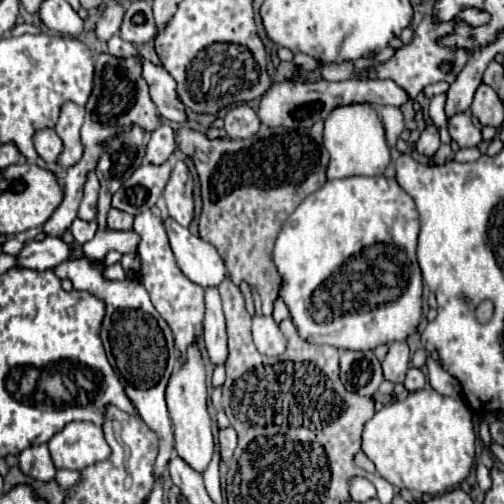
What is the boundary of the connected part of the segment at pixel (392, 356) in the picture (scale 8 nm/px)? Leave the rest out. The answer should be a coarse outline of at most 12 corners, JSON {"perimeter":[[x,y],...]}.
{"perimeter":[[391,343],[383,375],[403,383],[409,369],[407,343]]}

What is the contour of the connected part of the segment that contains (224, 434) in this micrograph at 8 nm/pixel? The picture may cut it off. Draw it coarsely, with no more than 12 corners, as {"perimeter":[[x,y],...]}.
{"perimeter":[[233,427],[219,429],[221,459],[229,461],[237,447]]}

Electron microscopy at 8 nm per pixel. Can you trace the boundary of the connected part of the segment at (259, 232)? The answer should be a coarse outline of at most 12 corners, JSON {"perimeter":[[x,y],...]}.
{"perimeter":[[323,121],[207,139],[195,161],[199,237],[273,313],[273,245],[321,185]]}

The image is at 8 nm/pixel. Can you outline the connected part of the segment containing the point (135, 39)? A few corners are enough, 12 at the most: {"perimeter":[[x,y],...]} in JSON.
{"perimeter":[[133,1],[121,37],[133,45],[155,37],[151,5]]}

